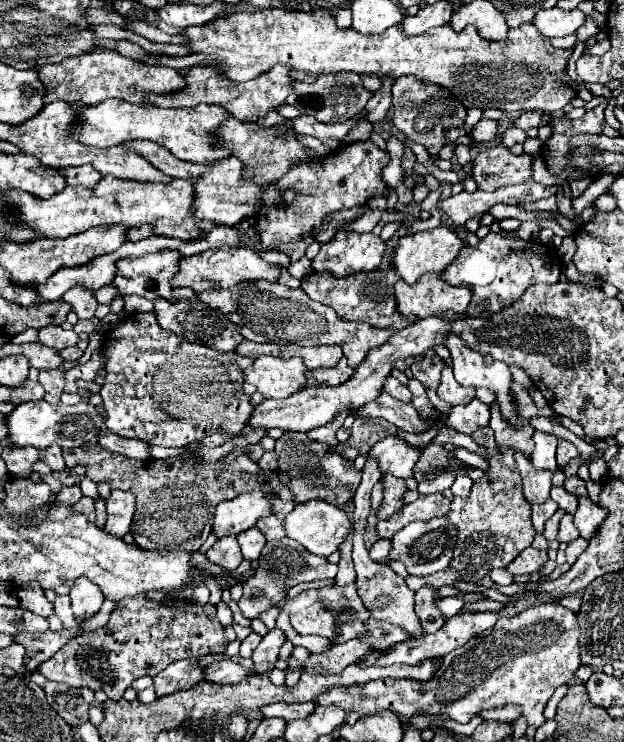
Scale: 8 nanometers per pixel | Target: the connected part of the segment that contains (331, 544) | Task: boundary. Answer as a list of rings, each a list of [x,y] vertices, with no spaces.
[[[313,499],[313,501],[307,501],[307,503],[299,503],[295,507],[295,511],[291,511],[287,515],[285,529],[287,529],[287,537],[299,541],[313,555],[329,557],[333,551],[337,551],[337,547],[351,533],[351,521],[349,521],[347,513],[341,507],[335,507],[335,505],[327,503],[327,501]]]

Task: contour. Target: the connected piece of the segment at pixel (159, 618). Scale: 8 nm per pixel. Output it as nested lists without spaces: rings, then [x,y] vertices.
[[[127,597],[119,601],[119,607],[111,613],[109,621],[91,631],[91,633],[79,633],[71,641],[67,641],[65,647],[59,649],[51,659],[47,659],[43,665],[39,665],[39,671],[49,679],[57,683],[67,683],[69,687],[89,687],[91,691],[105,691],[109,699],[119,701],[125,689],[143,675],[159,675],[169,663],[179,659],[191,659],[191,657],[203,657],[203,655],[217,655],[223,653],[229,641],[225,639],[225,629],[215,617],[215,607],[207,603],[207,607],[199,607],[195,603],[189,603],[185,611],[179,611],[175,607],[165,607],[163,603],[145,599],[145,597]]]

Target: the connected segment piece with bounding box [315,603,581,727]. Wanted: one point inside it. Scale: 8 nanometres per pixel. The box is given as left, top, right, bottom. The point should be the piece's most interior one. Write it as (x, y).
(522, 660)

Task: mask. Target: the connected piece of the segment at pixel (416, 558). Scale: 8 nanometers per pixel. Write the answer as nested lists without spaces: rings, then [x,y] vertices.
[[[433,517],[431,521],[413,521],[411,525],[401,529],[391,539],[393,549],[389,555],[393,559],[401,561],[411,575],[425,577],[425,575],[431,575],[435,571],[445,569],[451,563],[453,549],[455,549],[455,537],[457,537],[455,527],[451,525],[451,521],[447,521],[447,517]]]

